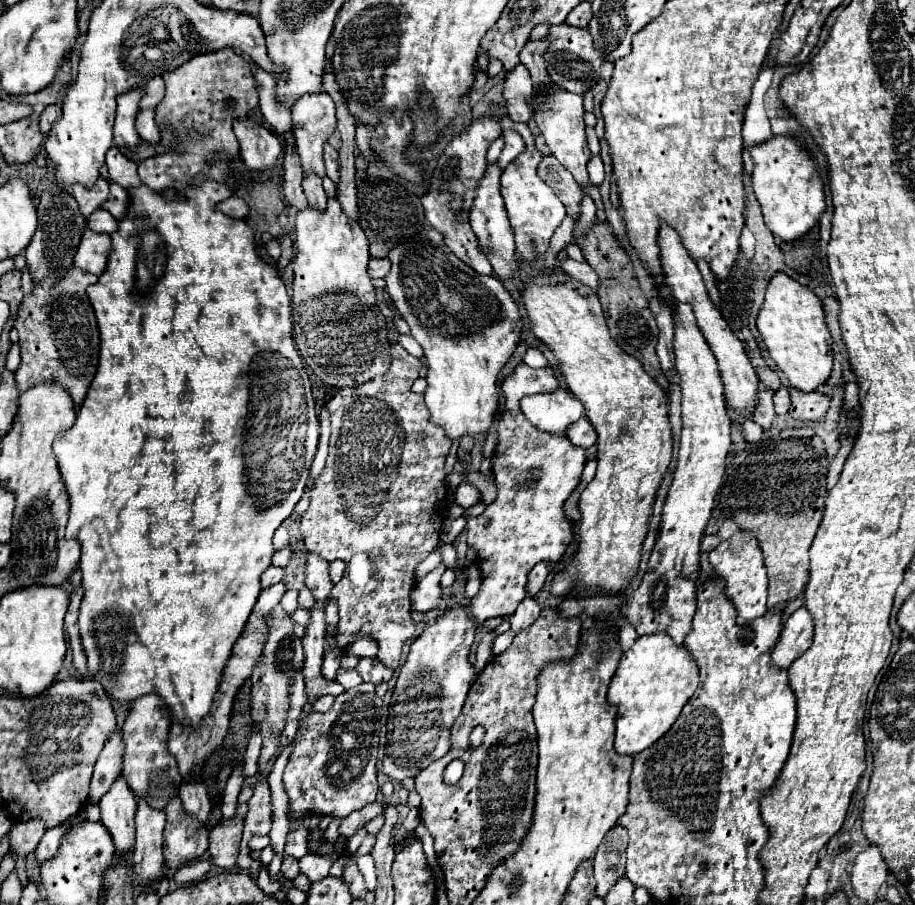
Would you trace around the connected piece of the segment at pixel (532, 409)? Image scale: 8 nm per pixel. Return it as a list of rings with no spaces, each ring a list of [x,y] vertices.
[[[559,387],[551,393],[523,397],[521,411],[537,429],[547,433],[565,433],[565,427],[581,419],[585,409],[579,399]]]

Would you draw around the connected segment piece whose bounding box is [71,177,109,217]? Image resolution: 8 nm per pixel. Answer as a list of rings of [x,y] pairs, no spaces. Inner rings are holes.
[[[99,177],[97,183],[93,187],[81,187],[79,183],[75,183],[71,187],[71,193],[75,195],[75,199],[79,201],[79,207],[81,207],[81,213],[85,217],[89,217],[95,209],[101,207],[101,203],[107,199],[109,195],[109,181]]]

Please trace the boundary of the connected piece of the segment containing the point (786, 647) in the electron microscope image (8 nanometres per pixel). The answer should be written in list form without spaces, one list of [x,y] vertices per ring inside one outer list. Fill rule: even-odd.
[[[799,607],[785,623],[779,643],[773,649],[773,665],[787,669],[797,657],[801,657],[813,641],[813,617],[807,607]]]

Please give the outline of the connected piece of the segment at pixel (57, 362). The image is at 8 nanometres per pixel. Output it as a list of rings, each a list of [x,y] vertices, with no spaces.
[[[71,267],[63,277],[49,275],[35,283],[33,291],[25,295],[15,317],[21,345],[21,365],[15,371],[19,391],[27,391],[37,383],[57,381],[67,387],[77,407],[83,403],[99,361],[99,327],[85,293],[95,281],[95,275]]]

